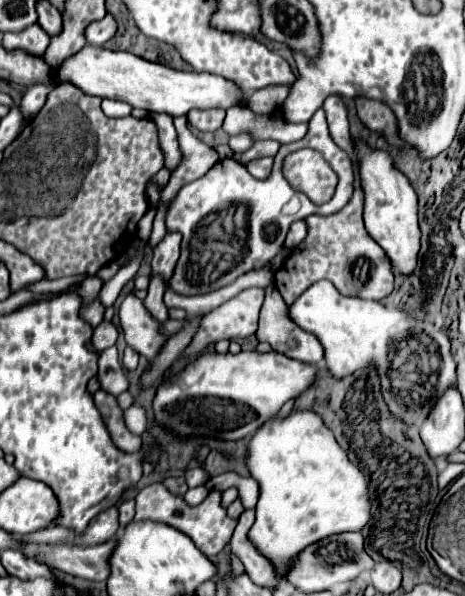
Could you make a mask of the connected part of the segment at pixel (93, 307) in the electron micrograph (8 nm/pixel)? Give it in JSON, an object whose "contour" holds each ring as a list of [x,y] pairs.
{"contour":[[[92,301],[90,305],[84,305],[84,307],[80,309],[80,317],[82,317],[86,323],[90,323],[92,327],[100,325],[100,323],[102,323],[102,317],[104,317],[104,307],[102,307],[102,303],[100,303],[100,301]]]}

